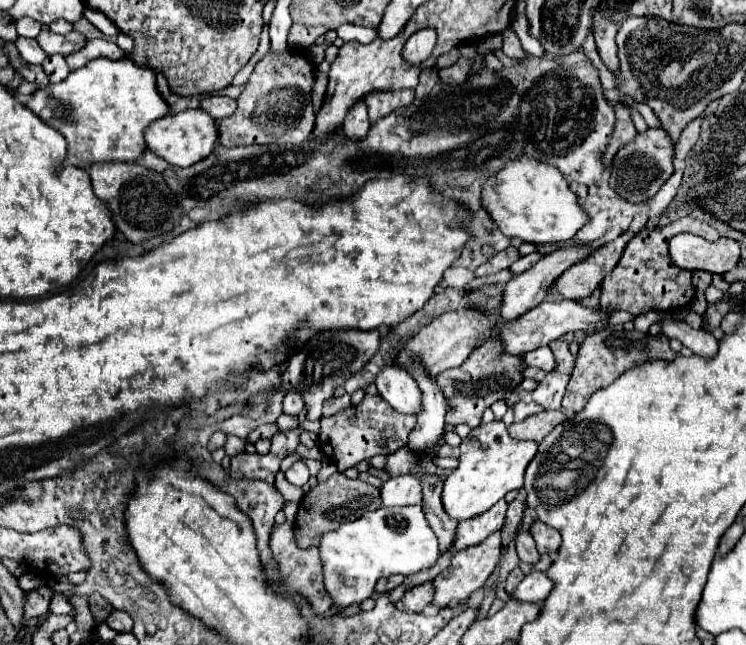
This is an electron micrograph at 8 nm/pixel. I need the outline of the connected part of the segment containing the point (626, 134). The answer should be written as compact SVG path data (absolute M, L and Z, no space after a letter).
M615 104L615 114L617 114L617 124L615 124L615 134L611 138L611 146L605 152L605 166L609 166L609 162L615 158L621 146L629 144L637 136L637 130L631 120L631 108L625 104Z

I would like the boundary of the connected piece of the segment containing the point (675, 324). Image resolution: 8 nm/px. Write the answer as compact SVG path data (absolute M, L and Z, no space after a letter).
M669 312L659 320L661 334L667 338L679 340L683 346L687 346L693 354L699 356L715 356L717 352L717 340L707 330L693 330L689 324L675 320Z

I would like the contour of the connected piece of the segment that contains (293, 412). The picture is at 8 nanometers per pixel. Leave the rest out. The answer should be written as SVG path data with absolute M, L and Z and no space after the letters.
M285 394L285 400L283 400L283 414L289 414L289 416L299 416L303 410L303 400L299 398L299 394Z

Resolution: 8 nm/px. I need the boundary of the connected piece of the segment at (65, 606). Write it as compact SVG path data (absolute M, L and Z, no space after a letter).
M53 590L50 611L57 615L72 615L74 608L62 593Z

